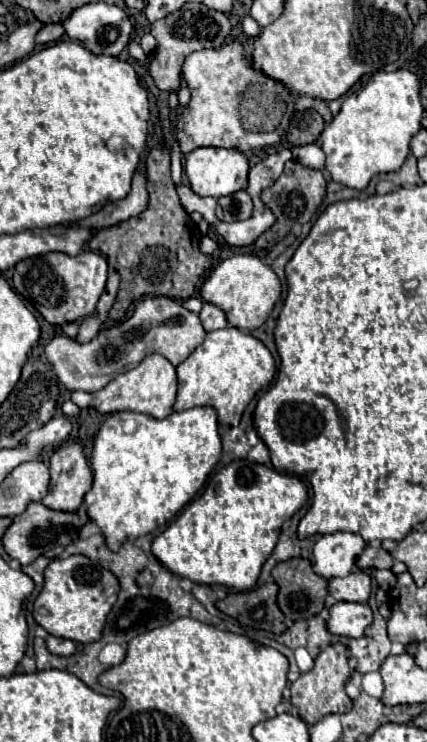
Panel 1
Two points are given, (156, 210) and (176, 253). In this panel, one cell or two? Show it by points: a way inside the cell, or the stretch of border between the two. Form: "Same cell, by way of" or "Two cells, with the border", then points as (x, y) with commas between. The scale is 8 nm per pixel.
Same cell, by way of (170, 228)

